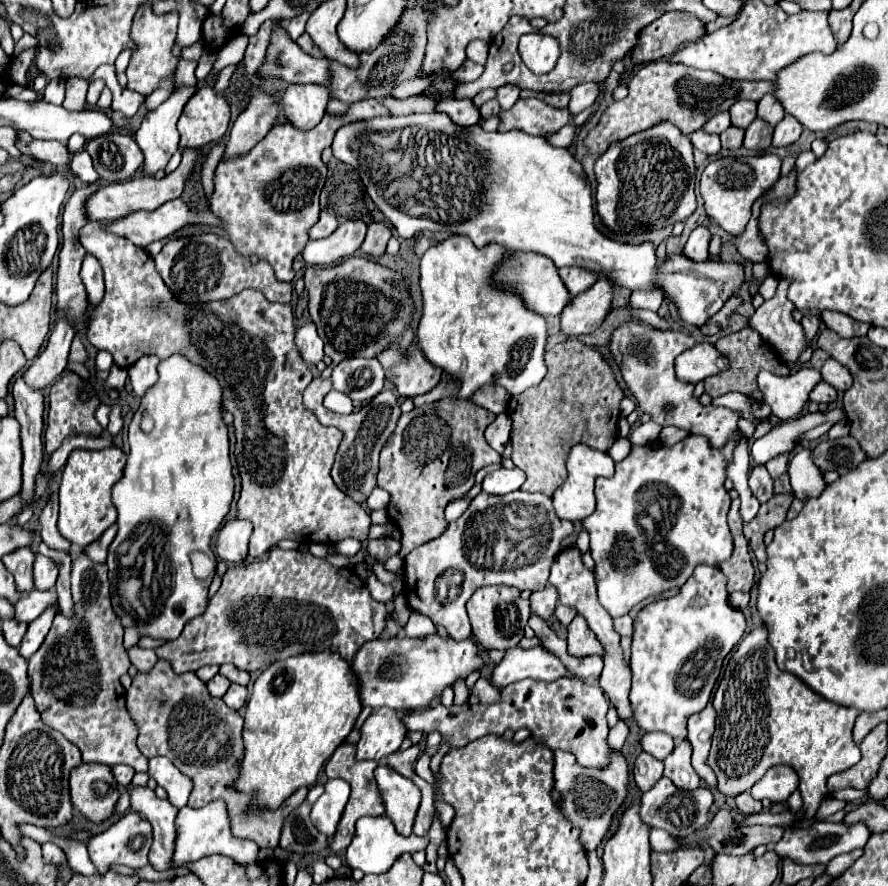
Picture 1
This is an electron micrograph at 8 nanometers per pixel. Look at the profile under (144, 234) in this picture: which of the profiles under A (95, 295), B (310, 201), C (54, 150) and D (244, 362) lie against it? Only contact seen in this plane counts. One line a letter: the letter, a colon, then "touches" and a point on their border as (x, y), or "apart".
A: apart
B: touches (215, 216)
C: apart
D: touches (121, 236)

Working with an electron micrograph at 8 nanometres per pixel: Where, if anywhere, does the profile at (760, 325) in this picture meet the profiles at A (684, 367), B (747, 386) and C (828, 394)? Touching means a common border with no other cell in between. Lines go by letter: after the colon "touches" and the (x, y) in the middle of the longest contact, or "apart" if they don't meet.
A: apart
B: touches (764, 338)
C: apart

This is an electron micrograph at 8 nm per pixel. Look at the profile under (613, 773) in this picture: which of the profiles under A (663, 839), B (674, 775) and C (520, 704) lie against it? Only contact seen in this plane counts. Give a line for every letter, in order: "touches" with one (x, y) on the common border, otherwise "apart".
A: apart
B: apart
C: touches (582, 764)

